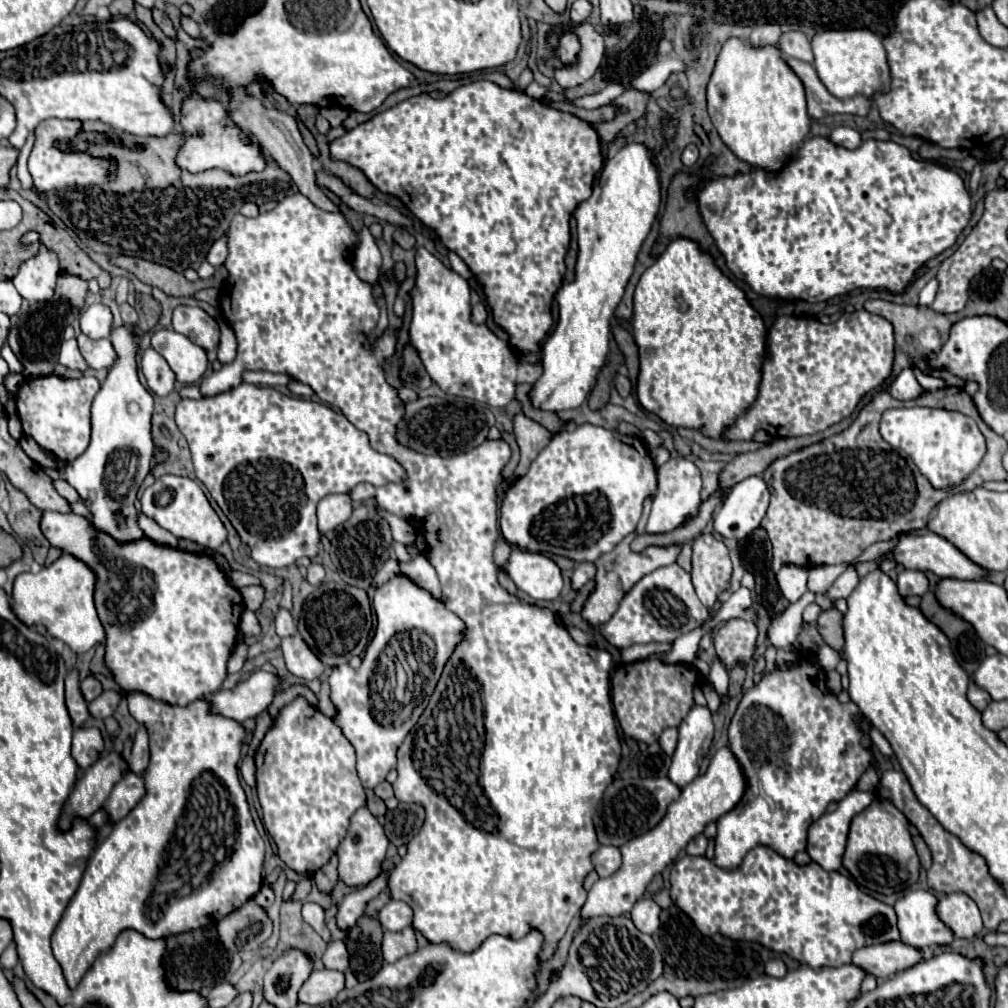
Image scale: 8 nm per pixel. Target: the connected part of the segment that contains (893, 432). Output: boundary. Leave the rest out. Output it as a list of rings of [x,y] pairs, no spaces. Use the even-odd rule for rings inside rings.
[[[888,409],[882,415],[880,433],[886,443],[890,443],[892,447],[900,447],[912,457],[920,473],[930,481],[934,489],[952,489],[960,485],[978,467],[987,450],[984,435],[980,433],[974,419],[944,409]]]

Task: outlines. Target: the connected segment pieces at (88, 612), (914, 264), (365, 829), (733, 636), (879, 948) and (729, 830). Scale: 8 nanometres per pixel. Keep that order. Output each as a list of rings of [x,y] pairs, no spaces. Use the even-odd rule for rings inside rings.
[[[62,553],[48,569],[38,573],[22,573],[14,581],[14,613],[26,625],[40,623],[50,637],[62,639],[74,653],[86,653],[94,645],[104,643],[106,631],[98,619],[94,605],[96,575],[94,571],[70,553]]]
[[[812,137],[812,139],[804,141],[804,145],[796,153],[796,157],[792,161],[788,161],[788,165],[780,173],[770,175],[770,173],[764,173],[760,169],[752,169],[750,173],[744,173],[744,175],[712,179],[696,195],[696,201],[700,205],[700,213],[704,217],[708,231],[712,233],[718,249],[726,257],[728,269],[740,281],[748,283],[758,295],[782,297],[782,299],[804,299],[804,301],[810,301],[810,303],[828,301],[836,295],[844,295],[844,293],[858,289],[858,287],[888,289],[892,293],[902,293],[906,289],[906,285],[912,281],[912,275],[926,261],[930,261],[932,257],[940,255],[942,251],[950,249],[956,243],[958,235],[964,231],[964,227],[968,225],[968,221],[972,217],[970,193],[968,193],[968,189],[966,189],[966,185],[964,185],[964,181],[960,179],[958,173],[954,173],[946,167],[940,167],[932,161],[916,161],[914,157],[910,157],[910,151],[906,147],[892,143],[892,141],[876,141],[876,139],[862,141],[862,145],[858,149],[850,151],[850,149],[840,149],[840,147],[832,145],[824,137]]]
[[[358,809],[356,815],[352,817],[350,829],[346,839],[340,843],[338,849],[338,875],[340,881],[344,881],[350,887],[366,887],[370,881],[374,881],[382,873],[382,861],[386,859],[386,849],[388,849],[388,839],[384,835],[382,825],[376,821],[376,817],[366,809]]]
[[[728,619],[714,633],[716,651],[728,671],[738,663],[744,663],[746,667],[752,661],[756,651],[756,639],[758,639],[756,625],[742,619]]]
[[[892,941],[884,945],[872,945],[856,949],[852,963],[864,969],[866,973],[876,975],[878,979],[888,979],[912,965],[922,961],[922,951],[904,945],[902,941]]]
[[[806,659],[790,671],[772,671],[764,675],[762,681],[742,697],[730,723],[728,737],[732,753],[744,767],[748,789],[740,805],[718,819],[714,863],[720,869],[732,871],[740,867],[748,849],[756,845],[766,845],[784,859],[794,859],[798,851],[806,849],[808,827],[824,815],[830,801],[842,801],[854,791],[860,775],[872,763],[868,725],[862,723],[862,729],[858,729],[854,723],[854,715],[858,713],[860,709],[852,701],[842,705],[836,695],[826,689],[824,673],[816,663],[806,663]]]

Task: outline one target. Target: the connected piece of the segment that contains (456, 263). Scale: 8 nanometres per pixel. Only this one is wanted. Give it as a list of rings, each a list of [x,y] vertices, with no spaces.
[[[450,251],[450,253],[448,253],[448,259],[450,259],[452,269],[454,269],[456,273],[460,273],[464,279],[470,279],[470,277],[472,277],[472,271],[468,269],[468,265],[466,265],[466,263],[456,255],[456,253],[452,253],[452,251]]]

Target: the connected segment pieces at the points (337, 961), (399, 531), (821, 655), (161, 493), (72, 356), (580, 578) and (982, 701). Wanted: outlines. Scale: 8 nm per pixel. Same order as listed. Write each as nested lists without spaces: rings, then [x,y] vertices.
[[[332,941],[322,957],[324,965],[328,969],[336,969],[336,971],[346,971],[348,969],[348,951],[346,951],[346,945],[344,941]]]
[[[378,508],[377,513],[390,525],[391,533],[395,541],[400,542],[405,546],[413,544],[416,539],[416,534],[411,531],[408,526],[405,526],[407,525],[405,520],[397,518],[398,516]]]
[[[822,645],[820,647],[820,651],[816,653],[816,663],[828,673],[828,671],[832,671],[832,669],[836,669],[836,665],[838,665],[838,653],[834,651],[834,649],[828,649],[828,645]]]
[[[162,475],[156,479],[154,485],[150,485],[142,497],[142,513],[154,519],[160,527],[168,529],[180,539],[190,539],[210,551],[216,551],[226,541],[226,529],[216,515],[216,511],[210,507],[204,491],[200,485],[188,477],[176,477],[176,475]]]
[[[70,339],[70,341],[64,341],[62,347],[60,347],[60,359],[58,359],[62,365],[70,367],[70,369],[80,369],[82,373],[88,369],[88,363],[84,361],[80,349],[78,349],[78,343],[76,339]]]
[[[580,563],[580,565],[574,569],[574,575],[572,575],[572,587],[574,587],[574,589],[580,589],[583,584],[593,579],[595,574],[596,567],[593,563]]]
[[[970,685],[970,687],[968,687],[968,701],[974,705],[974,709],[984,711],[986,705],[988,705],[992,699],[988,697],[988,693],[984,693],[984,689],[980,689],[980,687],[976,687],[976,685]]]

